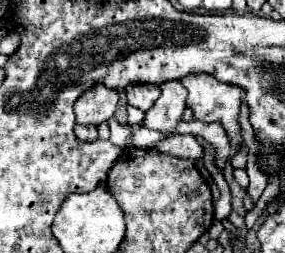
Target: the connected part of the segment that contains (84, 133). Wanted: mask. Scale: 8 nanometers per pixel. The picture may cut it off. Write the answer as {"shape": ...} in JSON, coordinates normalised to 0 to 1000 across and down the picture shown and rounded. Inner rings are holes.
{"shape":[[[263,494],[263,534],[284,557],[340,557],[340,502],[333,494]]]}

